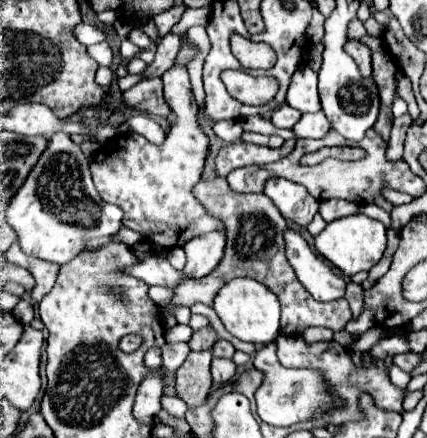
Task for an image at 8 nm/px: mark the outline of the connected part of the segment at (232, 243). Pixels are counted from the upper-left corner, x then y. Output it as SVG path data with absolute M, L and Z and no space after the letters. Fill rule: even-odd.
M225 178L201 180L193 188L193 194L203 204L203 208L211 212L211 216L219 216L219 220L223 220L227 230L227 244L225 244L223 260L219 262L219 268L215 268L215 272L199 280L191 278L185 284L175 288L175 296L173 296L175 306L191 306L195 302L203 302L211 306L219 288L223 288L231 280L231 272L233 272L233 278L249 276L263 282L269 290L273 290L273 294L281 302L281 334L301 336L303 330L309 326L323 326L323 328L331 328L333 332L343 330L343 326L351 318L351 308L347 300L339 298L327 304L315 302L315 298L301 286L283 252L285 248L283 234L287 230L287 222L279 214L275 204L267 200L265 194L237 194L227 186Z

